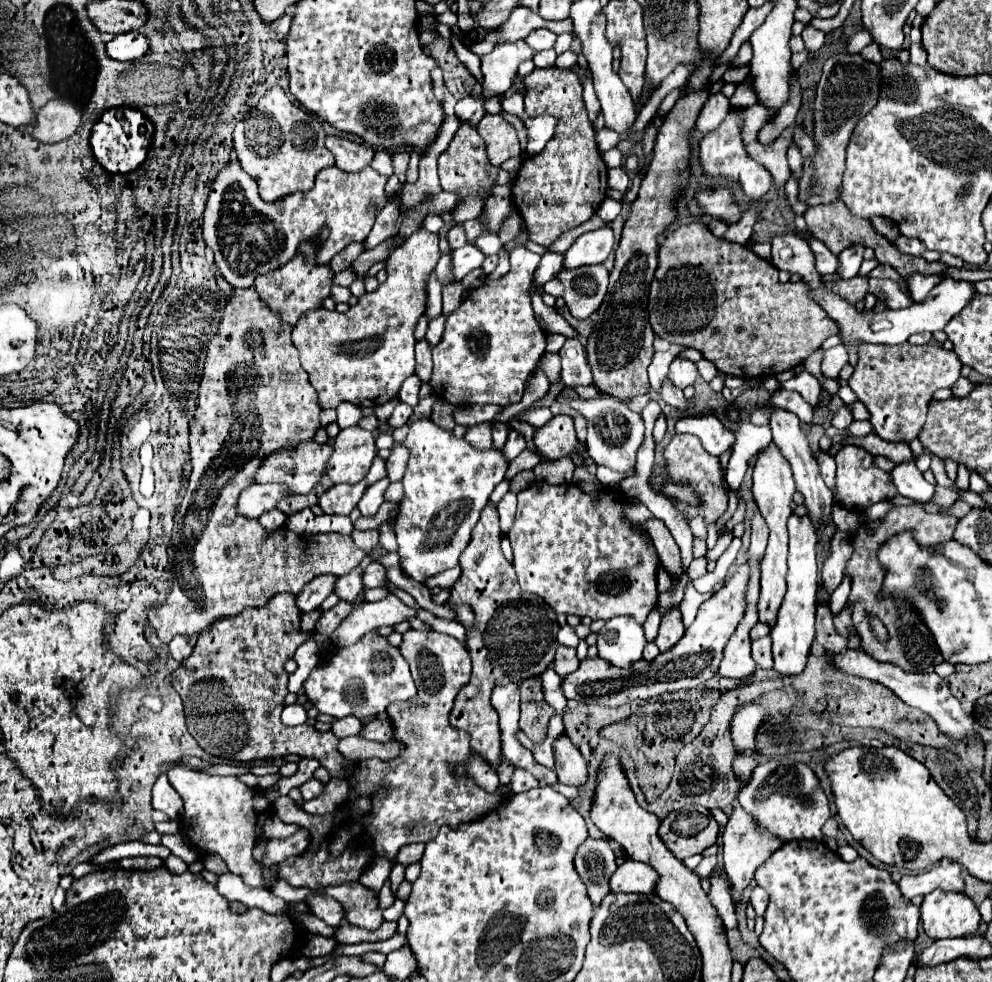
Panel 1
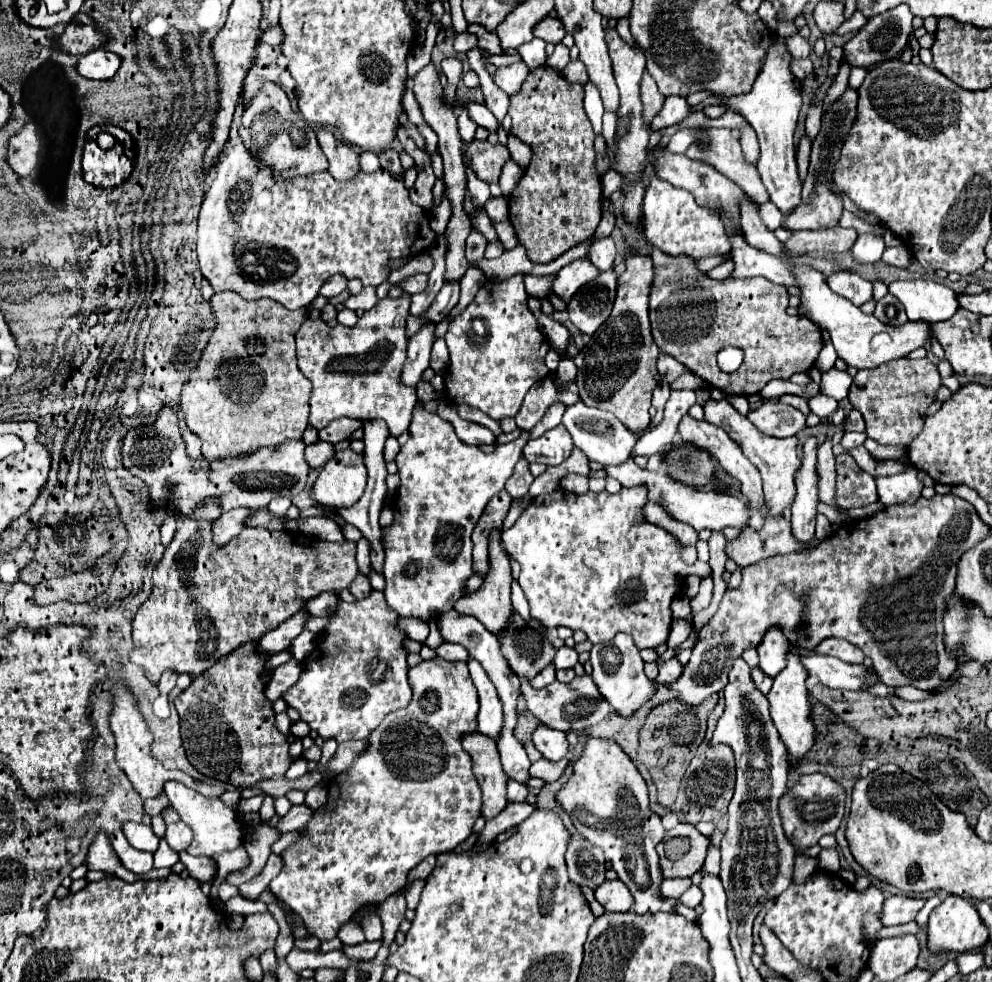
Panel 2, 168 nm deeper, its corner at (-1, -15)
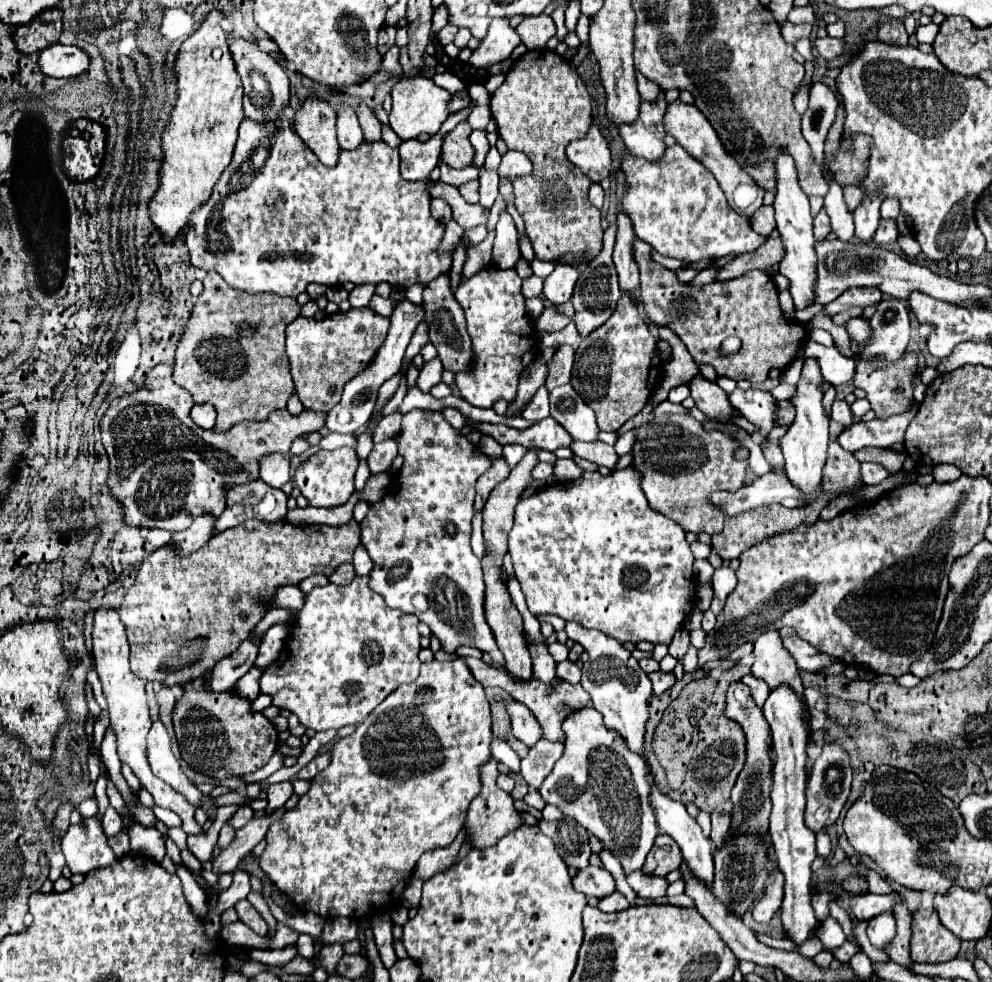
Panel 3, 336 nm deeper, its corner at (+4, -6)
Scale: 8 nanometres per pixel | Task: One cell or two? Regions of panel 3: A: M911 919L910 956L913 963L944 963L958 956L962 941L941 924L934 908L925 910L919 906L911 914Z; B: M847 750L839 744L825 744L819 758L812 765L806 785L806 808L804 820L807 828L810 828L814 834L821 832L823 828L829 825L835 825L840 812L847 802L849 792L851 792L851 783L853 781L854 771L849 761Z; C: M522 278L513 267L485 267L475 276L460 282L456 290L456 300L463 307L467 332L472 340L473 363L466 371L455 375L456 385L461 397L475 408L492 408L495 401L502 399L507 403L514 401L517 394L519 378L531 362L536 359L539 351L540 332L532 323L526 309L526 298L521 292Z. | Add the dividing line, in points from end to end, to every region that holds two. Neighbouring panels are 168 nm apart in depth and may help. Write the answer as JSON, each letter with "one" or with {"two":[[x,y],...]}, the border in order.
{"A":"one","B":"one","C":"one"}

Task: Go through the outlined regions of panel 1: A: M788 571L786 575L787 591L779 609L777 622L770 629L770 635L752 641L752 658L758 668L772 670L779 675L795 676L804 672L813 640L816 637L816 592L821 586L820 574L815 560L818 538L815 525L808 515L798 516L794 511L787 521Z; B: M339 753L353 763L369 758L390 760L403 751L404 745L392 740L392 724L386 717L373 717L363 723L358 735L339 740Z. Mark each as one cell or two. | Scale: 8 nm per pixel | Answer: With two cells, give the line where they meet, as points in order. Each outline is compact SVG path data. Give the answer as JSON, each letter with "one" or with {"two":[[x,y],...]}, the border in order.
{"A":{"two":[[770,635],[771,651],[773,667]]},"B":{"two":[[357,735],[373,741],[383,742],[391,740]]}}

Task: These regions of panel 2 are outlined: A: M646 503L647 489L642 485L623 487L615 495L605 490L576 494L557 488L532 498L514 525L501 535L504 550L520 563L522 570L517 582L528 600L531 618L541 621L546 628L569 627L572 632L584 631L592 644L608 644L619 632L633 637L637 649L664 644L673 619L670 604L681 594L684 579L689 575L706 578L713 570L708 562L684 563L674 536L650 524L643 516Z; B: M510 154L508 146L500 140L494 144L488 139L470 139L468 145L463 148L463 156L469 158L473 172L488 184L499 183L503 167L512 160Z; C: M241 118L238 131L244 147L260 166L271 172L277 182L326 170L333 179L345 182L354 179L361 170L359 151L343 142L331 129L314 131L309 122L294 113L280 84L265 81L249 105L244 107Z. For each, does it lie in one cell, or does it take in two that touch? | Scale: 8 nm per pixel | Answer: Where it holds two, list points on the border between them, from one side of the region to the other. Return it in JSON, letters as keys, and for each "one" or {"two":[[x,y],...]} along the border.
{"A":"one","B":"one","C":{"two":[[317,131],[315,133],[317,143],[327,161],[327,169]]}}

